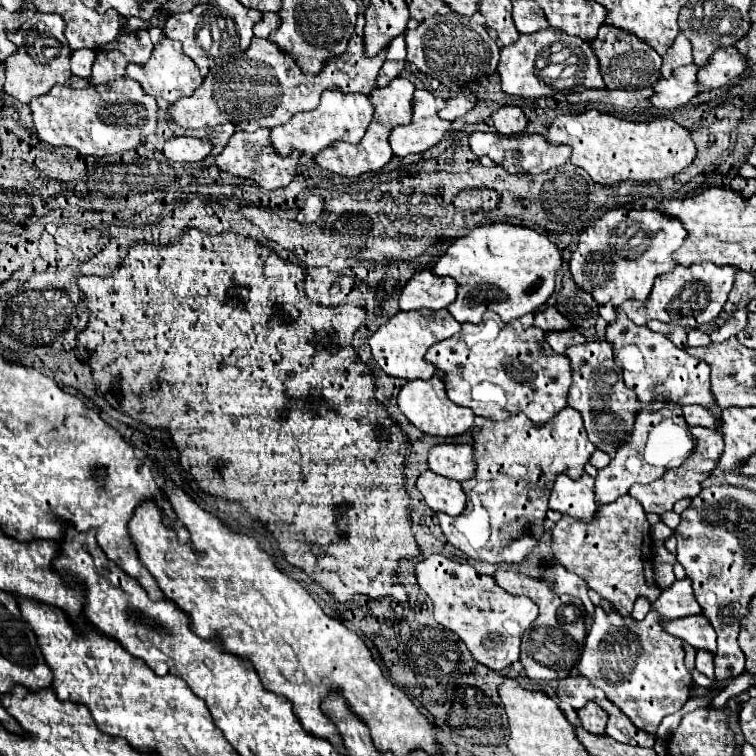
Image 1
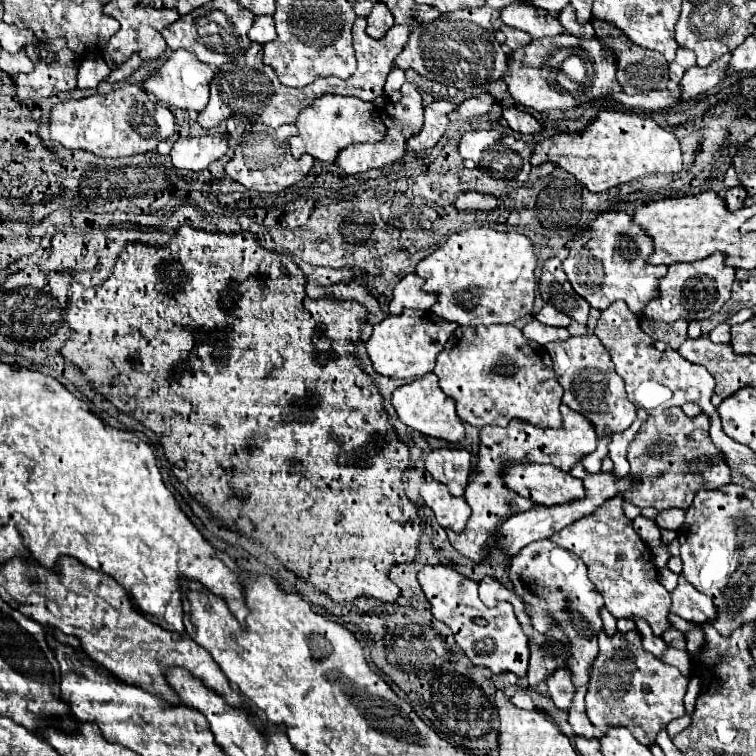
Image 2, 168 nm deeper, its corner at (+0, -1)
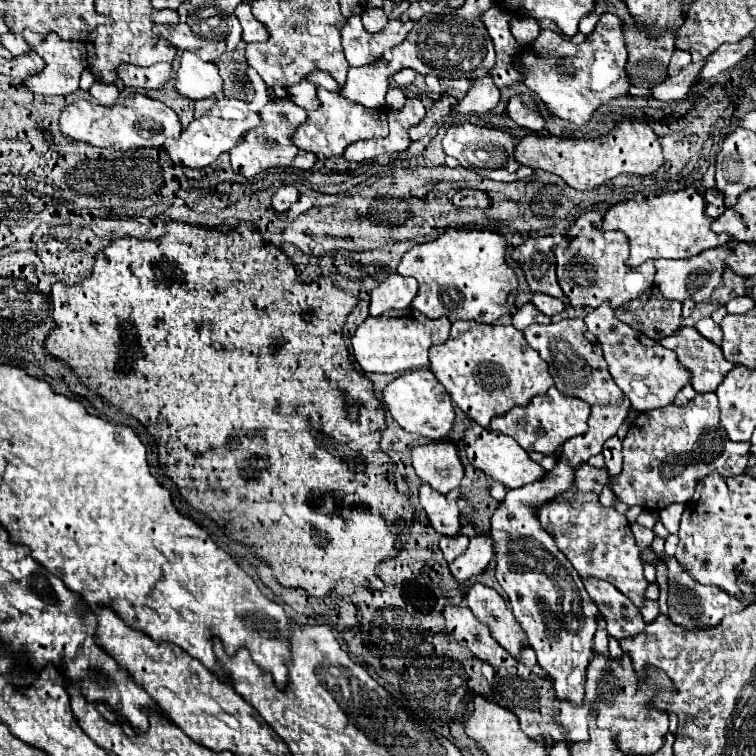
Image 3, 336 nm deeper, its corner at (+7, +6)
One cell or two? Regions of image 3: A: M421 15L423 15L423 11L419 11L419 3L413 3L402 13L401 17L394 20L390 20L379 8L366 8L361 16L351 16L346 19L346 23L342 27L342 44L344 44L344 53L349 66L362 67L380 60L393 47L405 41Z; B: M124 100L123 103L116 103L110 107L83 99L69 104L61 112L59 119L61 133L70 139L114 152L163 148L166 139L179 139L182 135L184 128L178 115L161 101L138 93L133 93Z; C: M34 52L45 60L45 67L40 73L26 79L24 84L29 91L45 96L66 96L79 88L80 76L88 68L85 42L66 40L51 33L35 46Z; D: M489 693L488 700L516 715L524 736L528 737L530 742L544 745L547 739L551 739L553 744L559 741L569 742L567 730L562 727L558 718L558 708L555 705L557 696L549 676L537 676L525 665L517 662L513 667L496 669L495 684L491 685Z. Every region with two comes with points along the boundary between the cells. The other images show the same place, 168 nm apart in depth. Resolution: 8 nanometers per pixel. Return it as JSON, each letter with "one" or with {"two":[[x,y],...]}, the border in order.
{"A":{"two":[[360,16],[362,27],[368,33],[379,31],[390,20]]},"B":"one","C":"one","D":"one"}

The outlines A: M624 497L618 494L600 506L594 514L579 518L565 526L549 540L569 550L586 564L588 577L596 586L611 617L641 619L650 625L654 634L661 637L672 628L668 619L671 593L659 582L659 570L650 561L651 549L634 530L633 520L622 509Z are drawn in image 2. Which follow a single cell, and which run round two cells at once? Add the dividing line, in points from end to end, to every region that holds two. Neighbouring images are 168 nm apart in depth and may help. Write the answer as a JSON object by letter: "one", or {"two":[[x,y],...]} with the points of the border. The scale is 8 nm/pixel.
{"A":"one"}

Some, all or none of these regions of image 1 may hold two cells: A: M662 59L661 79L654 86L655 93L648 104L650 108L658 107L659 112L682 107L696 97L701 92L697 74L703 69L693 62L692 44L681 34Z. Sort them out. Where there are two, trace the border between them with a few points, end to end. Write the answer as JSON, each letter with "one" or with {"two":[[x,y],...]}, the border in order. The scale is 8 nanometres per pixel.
{"A":{"two":[[693,62],[678,66],[669,77],[661,78]]}}

